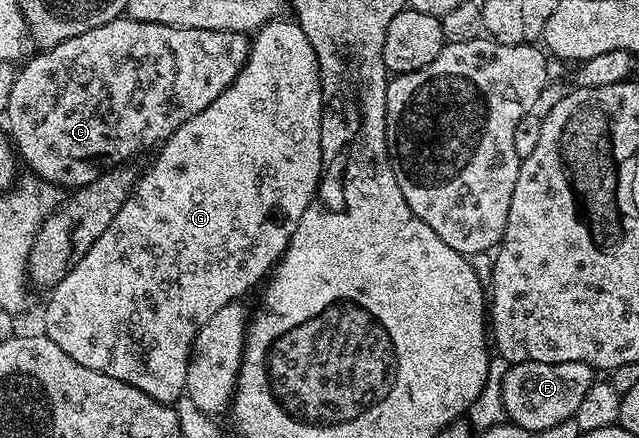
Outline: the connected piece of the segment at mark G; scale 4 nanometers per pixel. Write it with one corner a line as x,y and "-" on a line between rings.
280,17
254,32
250,44
251,52
247,55
241,73
237,73
235,80
223,90
217,101
205,105
205,109
201,109
197,117
181,125
181,129
172,133
158,148
160,151
155,164
144,175
142,172
138,176
125,205
121,205
121,209
117,209
117,217
109,221
109,229
105,229
105,233
101,233
97,241
93,241
85,257
77,261
74,269
56,287
50,288
48,295
51,296
43,311
42,330
47,338
61,345
61,349
65,349
65,353
69,353
69,357
73,357
77,365
85,365
85,369
97,369
97,373
117,377
117,381
125,381
162,403
174,404
184,394
187,361
191,346
195,343
195,334
199,332
201,325
205,325
205,321
209,321
209,317
213,317
217,309
225,309
225,305
242,300
246,291
253,290
255,286
258,288
268,278
269,272
283,255
283,250
289,245
291,234
297,229
297,221
301,221
305,209
309,209
319,187
319,177
323,173
323,82
319,76
315,50
313,45
309,45
309,37
305,37
298,23

